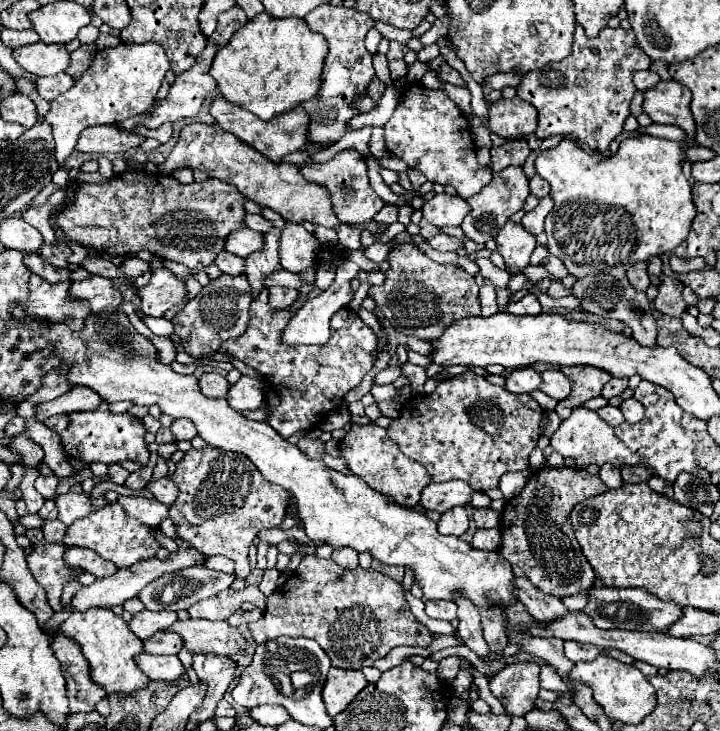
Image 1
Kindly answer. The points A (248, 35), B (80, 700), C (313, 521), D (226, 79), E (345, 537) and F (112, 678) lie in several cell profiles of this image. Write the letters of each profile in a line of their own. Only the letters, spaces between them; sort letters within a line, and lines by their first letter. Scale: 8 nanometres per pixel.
A D
B
C E
F

